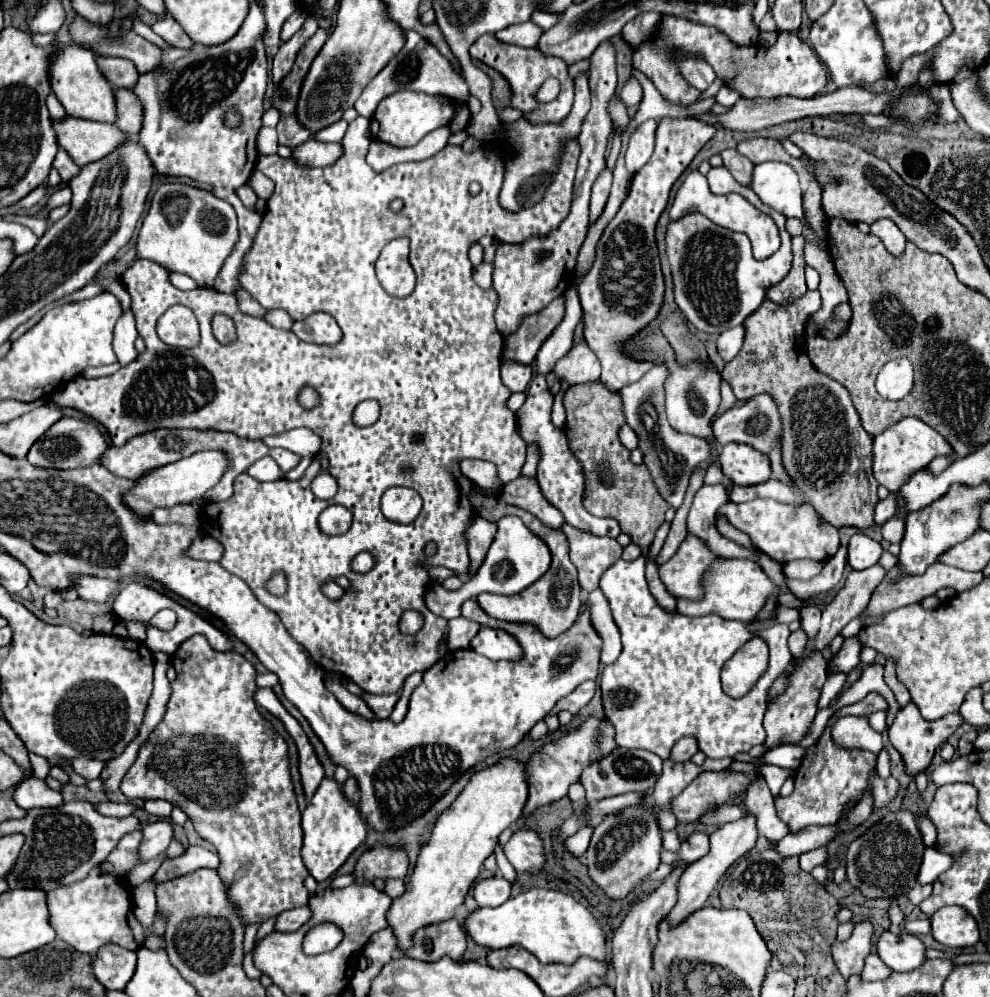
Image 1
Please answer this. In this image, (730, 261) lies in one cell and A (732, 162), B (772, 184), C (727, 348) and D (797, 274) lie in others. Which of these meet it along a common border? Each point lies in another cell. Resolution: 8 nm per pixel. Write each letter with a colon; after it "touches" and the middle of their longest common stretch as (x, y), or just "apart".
A: touches (733, 176)
B: touches (766, 204)
C: touches (729, 328)
D: touches (787, 273)

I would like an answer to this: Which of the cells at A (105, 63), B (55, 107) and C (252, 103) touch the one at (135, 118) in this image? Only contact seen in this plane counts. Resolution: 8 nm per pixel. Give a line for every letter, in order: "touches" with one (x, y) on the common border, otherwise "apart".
A: touches (122, 87)
B: apart
C: touches (142, 110)

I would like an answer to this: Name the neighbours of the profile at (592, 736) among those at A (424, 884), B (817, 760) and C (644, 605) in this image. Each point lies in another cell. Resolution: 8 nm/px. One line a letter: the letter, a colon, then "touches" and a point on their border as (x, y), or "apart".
A: touches (527, 791)
B: apart
C: touches (613, 728)

